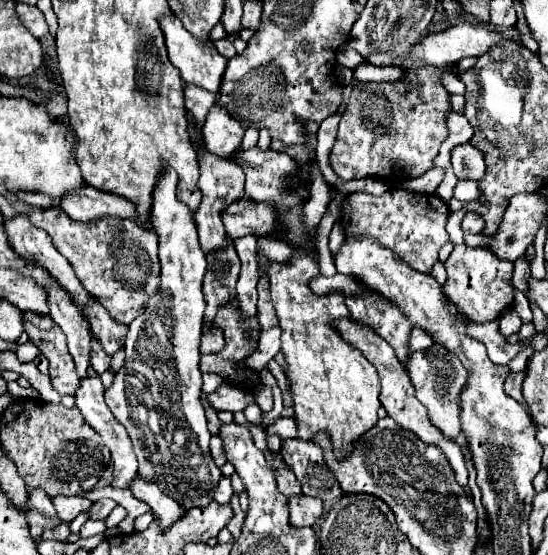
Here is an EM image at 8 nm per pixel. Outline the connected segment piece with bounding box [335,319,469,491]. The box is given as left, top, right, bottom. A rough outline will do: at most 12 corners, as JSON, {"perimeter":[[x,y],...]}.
{"perimeter":[[337,319],[335,329],[377,367],[381,405],[403,429],[443,449],[469,491],[463,447],[447,439],[415,399],[391,345],[371,327]]}

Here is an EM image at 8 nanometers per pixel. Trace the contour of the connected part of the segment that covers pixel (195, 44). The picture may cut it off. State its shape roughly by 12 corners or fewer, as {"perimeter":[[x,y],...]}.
{"perimeter":[[161,17],[185,83],[219,95],[227,59],[175,17]]}

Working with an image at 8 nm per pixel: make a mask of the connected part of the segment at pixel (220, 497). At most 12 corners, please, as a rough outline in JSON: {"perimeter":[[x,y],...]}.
{"perimeter":[[221,477],[215,489],[215,501],[229,505],[233,487],[229,477]]}

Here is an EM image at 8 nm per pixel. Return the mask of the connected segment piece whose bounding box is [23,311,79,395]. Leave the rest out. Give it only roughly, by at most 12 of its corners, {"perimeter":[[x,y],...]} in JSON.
{"perimeter":[[23,313],[29,339],[49,359],[59,395],[75,395],[79,377],[63,331],[49,315]]}

